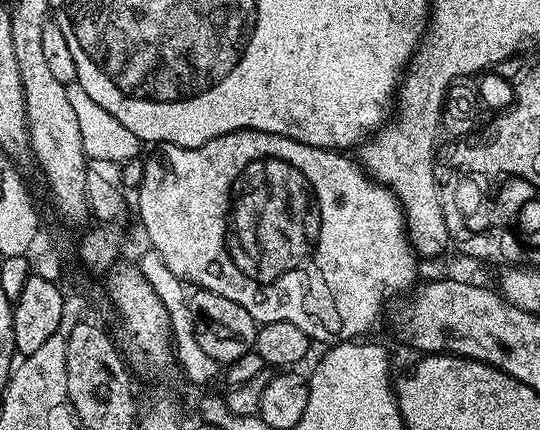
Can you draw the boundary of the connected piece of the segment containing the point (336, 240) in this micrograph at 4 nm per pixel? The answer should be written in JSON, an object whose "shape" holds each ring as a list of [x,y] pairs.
{"shape":[[[248,128],[221,134],[196,148],[170,143],[156,147],[152,152],[155,153],[143,160],[143,177],[137,190],[139,220],[143,223],[143,232],[147,235],[148,242],[151,243],[148,245],[161,257],[165,266],[169,266],[169,270],[177,274],[177,278],[182,280],[184,285],[221,294],[221,298],[229,298],[229,302],[245,306],[245,310],[249,310],[249,314],[255,319],[256,325],[293,322],[293,326],[305,330],[305,334],[316,345],[330,346],[336,342],[355,342],[360,338],[370,337],[367,335],[378,326],[379,319],[383,316],[383,304],[389,303],[394,296],[402,297],[408,290],[416,287],[417,253],[407,236],[403,207],[400,206],[399,199],[384,184],[378,184],[371,179],[352,157],[352,161],[347,157],[350,155],[330,148],[309,146],[305,142],[297,142],[281,134],[258,132]]]}

